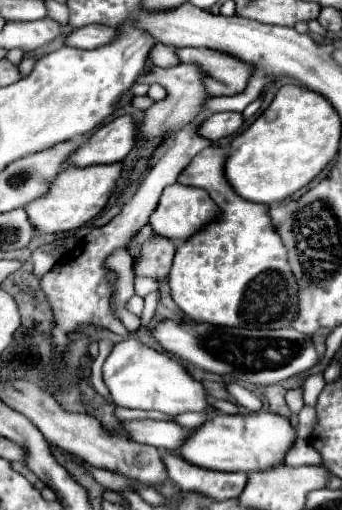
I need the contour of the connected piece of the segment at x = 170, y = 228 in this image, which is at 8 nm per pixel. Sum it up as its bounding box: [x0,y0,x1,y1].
[151,183,219,241]

